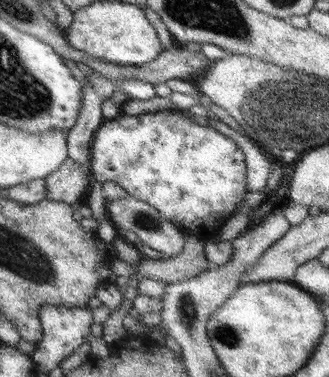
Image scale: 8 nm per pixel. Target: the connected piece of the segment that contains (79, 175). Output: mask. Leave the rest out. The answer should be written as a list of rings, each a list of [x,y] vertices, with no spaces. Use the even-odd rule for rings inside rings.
[[[68,157],[57,171],[50,173],[44,180],[47,200],[72,205],[89,192],[93,177],[89,169],[84,169]]]

